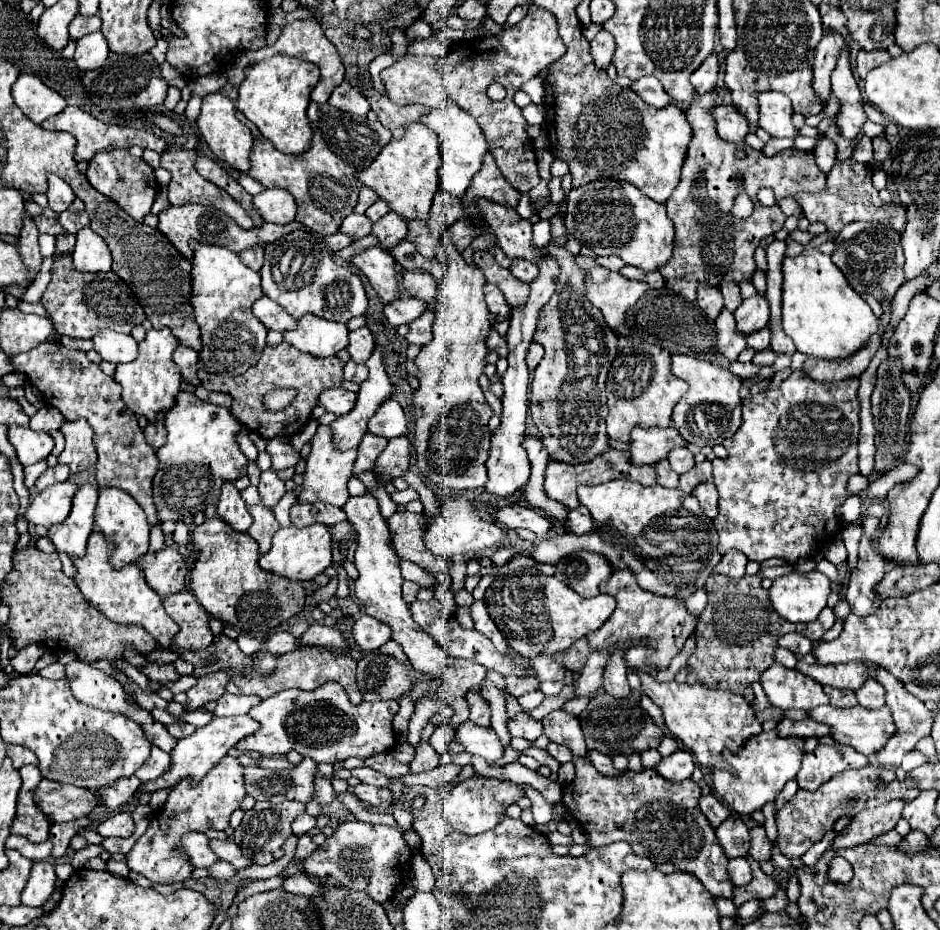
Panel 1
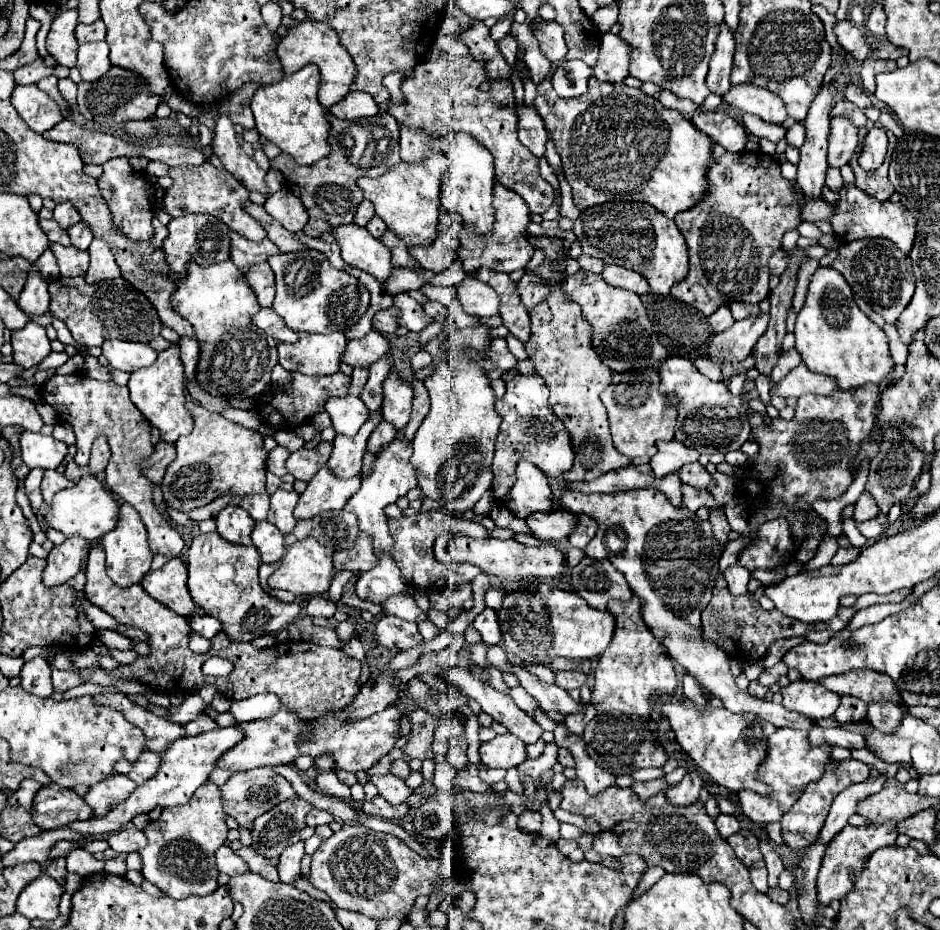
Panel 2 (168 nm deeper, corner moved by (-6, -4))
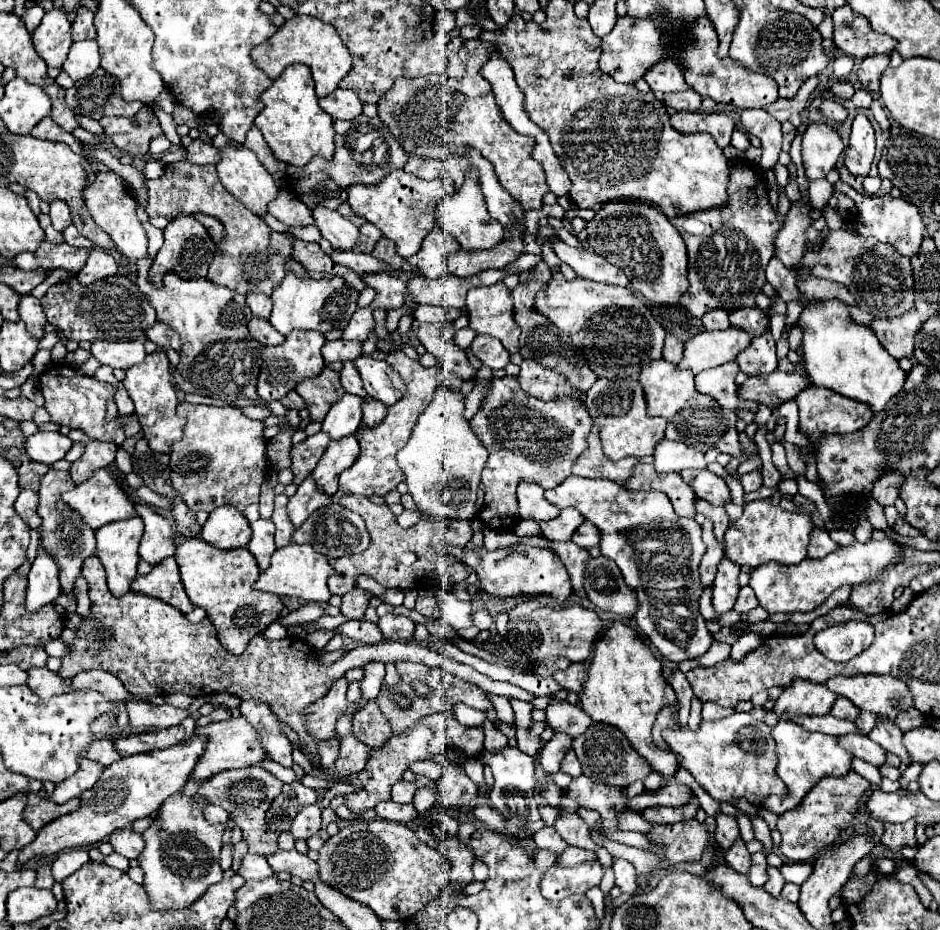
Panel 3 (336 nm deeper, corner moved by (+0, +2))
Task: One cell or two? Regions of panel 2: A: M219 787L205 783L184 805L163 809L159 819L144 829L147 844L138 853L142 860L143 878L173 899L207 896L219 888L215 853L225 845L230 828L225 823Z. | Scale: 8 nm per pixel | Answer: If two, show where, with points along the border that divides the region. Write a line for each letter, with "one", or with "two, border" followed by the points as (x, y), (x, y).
A: one

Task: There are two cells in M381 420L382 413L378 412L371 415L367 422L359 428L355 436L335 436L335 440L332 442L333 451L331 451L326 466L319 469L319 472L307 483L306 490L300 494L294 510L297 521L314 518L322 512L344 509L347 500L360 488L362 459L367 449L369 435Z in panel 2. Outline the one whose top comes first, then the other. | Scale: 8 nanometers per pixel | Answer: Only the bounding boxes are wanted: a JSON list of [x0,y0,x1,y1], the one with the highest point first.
[[326,412,382,480],[294,466,361,521]]

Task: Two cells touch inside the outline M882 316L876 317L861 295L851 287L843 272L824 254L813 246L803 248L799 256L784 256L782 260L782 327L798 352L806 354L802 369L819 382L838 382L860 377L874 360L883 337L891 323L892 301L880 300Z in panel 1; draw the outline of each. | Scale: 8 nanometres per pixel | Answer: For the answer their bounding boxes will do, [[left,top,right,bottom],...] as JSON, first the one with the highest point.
[[782,246,878,359],[802,300,892,382]]

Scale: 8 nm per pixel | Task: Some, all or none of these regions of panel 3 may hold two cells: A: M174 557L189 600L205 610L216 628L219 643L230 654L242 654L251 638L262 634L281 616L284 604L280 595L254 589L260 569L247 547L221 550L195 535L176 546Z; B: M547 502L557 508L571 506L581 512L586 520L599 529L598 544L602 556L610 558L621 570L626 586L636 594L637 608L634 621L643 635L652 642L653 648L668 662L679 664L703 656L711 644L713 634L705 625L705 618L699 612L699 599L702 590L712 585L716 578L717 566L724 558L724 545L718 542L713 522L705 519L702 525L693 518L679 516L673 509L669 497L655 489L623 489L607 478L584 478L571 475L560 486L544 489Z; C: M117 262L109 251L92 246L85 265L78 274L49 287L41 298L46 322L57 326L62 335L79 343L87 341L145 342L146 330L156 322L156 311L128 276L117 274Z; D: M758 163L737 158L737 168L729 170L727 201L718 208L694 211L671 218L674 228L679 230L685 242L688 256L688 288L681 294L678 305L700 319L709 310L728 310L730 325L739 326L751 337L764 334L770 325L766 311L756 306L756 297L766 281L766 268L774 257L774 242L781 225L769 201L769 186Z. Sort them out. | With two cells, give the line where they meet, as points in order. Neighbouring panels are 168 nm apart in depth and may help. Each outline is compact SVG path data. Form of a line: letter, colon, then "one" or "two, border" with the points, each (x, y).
A: one
B: two, border (702, 525), (701, 541), (705, 547), (699, 562), (699, 577), (702, 589)
C: two, border (116, 274), (108, 275), (86, 285), (82, 284), (76, 278), (76, 275)
D: two, border (755, 305), (741, 307), (728, 311)

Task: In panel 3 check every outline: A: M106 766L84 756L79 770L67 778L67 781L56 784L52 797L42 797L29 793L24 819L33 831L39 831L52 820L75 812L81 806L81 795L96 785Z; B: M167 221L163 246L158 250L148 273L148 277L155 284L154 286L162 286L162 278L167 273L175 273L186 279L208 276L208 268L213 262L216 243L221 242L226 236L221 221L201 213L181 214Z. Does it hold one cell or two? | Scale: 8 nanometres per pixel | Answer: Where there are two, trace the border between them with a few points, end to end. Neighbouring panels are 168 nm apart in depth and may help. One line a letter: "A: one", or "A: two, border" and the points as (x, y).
A: two, border (51, 798), (59, 803), (63, 803), (72, 797), (79, 798)
B: two, border (193, 217), (196, 217), (206, 227), (215, 243)

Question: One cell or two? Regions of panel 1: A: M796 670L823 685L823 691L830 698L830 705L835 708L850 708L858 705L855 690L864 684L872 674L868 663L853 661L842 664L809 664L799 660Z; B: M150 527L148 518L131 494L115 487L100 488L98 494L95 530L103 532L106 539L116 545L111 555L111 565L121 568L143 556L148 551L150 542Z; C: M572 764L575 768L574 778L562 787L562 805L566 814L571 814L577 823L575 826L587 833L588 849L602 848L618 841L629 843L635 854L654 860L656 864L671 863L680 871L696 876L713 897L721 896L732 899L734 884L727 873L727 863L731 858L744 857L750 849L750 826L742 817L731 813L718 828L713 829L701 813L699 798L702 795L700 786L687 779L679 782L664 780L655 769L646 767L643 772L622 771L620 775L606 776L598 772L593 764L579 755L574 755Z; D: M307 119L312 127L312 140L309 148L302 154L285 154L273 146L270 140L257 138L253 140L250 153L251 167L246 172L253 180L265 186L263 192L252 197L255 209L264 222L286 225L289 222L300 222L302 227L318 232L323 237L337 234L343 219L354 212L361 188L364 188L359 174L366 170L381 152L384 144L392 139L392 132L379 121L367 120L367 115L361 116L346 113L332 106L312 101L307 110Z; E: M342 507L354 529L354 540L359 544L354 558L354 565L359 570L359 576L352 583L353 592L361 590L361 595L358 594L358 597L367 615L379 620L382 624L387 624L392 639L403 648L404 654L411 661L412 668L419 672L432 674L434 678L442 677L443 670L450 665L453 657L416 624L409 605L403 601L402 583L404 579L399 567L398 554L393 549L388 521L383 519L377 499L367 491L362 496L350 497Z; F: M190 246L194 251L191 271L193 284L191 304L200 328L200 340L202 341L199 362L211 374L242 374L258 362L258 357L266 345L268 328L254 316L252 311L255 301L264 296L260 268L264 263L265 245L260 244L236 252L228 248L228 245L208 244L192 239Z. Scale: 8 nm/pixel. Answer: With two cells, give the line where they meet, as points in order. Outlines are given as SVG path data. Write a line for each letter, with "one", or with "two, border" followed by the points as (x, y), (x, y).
A: two, border (823, 685), (828, 684), (841, 690), (854, 691)
B: one
C: two, border (715, 829), (716, 840), (720, 848), (730, 858)
D: two, border (265, 189), (281, 187), (290, 194), (296, 205), (294, 220)
E: one
F: two, border (238, 252), (239, 257), (245, 263), (259, 271)

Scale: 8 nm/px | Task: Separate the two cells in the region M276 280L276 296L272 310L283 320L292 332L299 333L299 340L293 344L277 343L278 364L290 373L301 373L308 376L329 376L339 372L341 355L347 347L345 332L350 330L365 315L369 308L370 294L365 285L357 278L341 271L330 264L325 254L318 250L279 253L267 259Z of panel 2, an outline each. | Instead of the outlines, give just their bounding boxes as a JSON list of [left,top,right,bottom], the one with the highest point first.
[[267,250,370,333],[277,332,347,376]]

